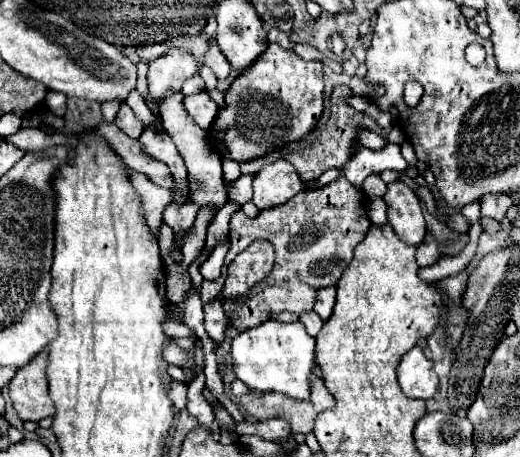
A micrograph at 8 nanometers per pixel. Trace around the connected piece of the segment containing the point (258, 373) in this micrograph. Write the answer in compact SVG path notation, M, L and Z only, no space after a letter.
M266 321L260 327L240 333L232 341L232 371L250 389L262 393L282 393L296 401L310 397L310 375L314 367L314 339L300 321Z

